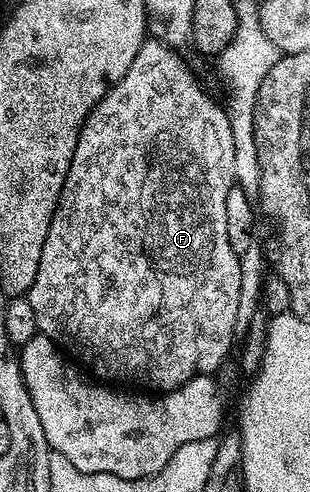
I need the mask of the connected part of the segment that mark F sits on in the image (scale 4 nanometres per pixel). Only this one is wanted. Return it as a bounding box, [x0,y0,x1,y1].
[28,39,244,391]

